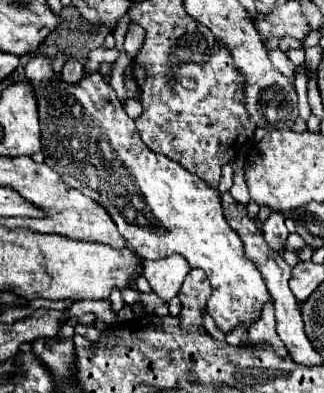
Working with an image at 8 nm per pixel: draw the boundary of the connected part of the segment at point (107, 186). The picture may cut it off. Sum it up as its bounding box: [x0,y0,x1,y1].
[25,56,273,334]

